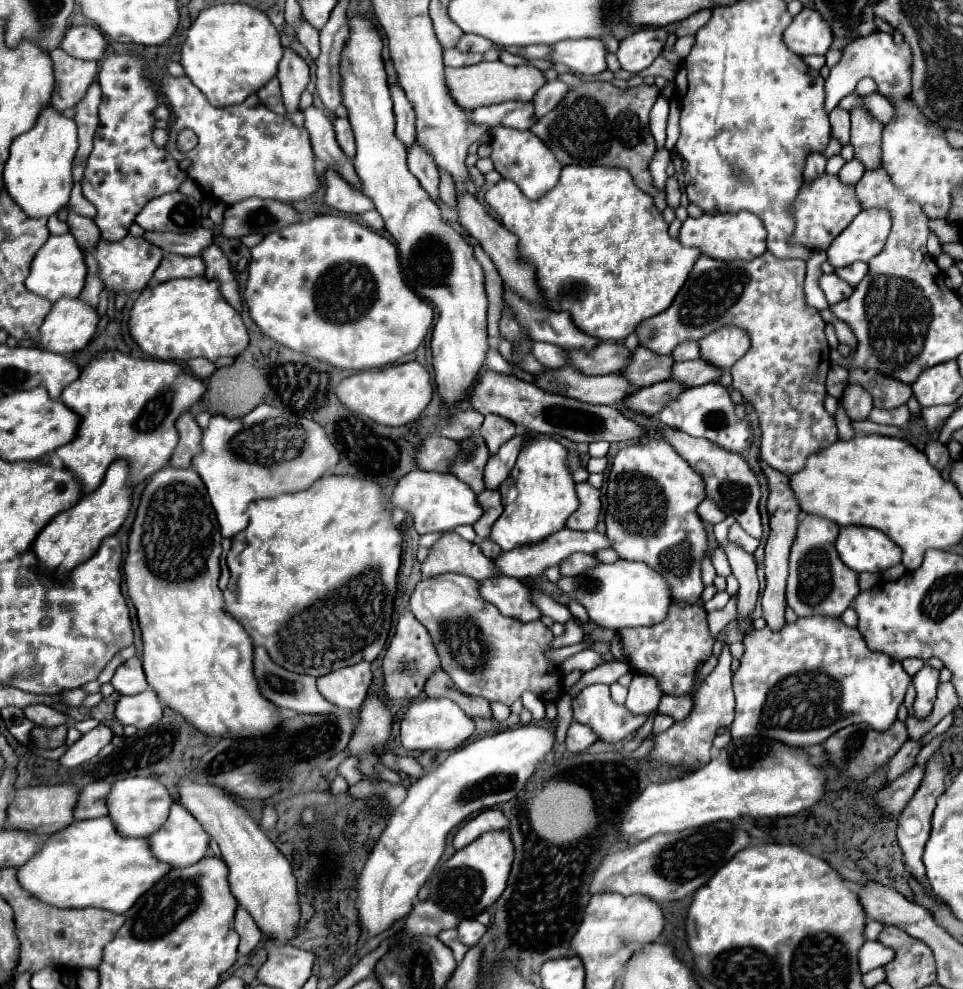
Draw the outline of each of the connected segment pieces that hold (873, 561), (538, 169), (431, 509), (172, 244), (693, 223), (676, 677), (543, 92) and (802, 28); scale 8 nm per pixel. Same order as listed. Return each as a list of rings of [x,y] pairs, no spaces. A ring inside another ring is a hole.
[[[842,526],[836,540],[840,560],[854,572],[882,572],[900,564],[902,552],[880,530],[866,526]]]
[[[496,126],[496,128],[492,128],[490,144],[492,144],[490,158],[494,162],[494,168],[502,174],[502,178],[516,182],[526,198],[538,200],[546,192],[550,192],[550,188],[554,188],[558,184],[562,166],[558,164],[558,160],[550,152],[550,148],[546,148],[546,144],[542,144],[542,140],[538,140],[538,136],[534,136],[530,130],[514,130],[514,128]]]
[[[412,470],[404,478],[400,478],[392,494],[392,506],[400,506],[414,516],[414,528],[418,534],[448,532],[460,524],[474,524],[482,516],[478,496],[468,484],[462,484],[462,480],[458,480],[454,474],[438,474],[424,470]]]
[[[196,228],[188,234],[176,234],[176,232],[146,232],[146,240],[162,248],[164,252],[174,252],[182,256],[198,256],[204,248],[214,244],[214,234],[208,228]]]
[[[736,212],[736,214],[702,214],[700,218],[686,218],[678,240],[684,246],[696,246],[702,254],[718,260],[752,260],[766,252],[766,228],[758,216],[752,212]]]
[[[672,604],[664,622],[648,626],[648,628],[624,628],[620,630],[620,634],[626,646],[628,662],[632,670],[636,674],[640,672],[640,674],[656,676],[662,692],[670,696],[688,694],[694,684],[698,666],[712,656],[714,638],[708,630],[706,610],[700,606],[680,608]]]
[[[550,80],[550,82],[546,82],[546,84],[534,94],[534,98],[532,98],[536,118],[542,118],[546,112],[550,112],[550,110],[562,100],[562,96],[566,94],[566,90],[568,90],[568,86],[566,86],[564,82],[560,82],[560,80]]]
[[[804,8],[784,30],[784,44],[798,56],[826,54],[832,44],[832,32],[816,10]]]

